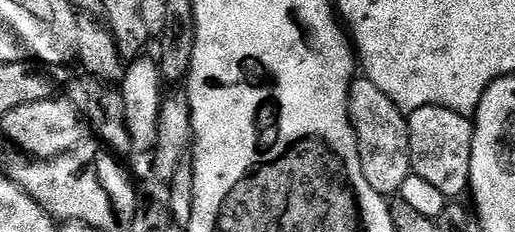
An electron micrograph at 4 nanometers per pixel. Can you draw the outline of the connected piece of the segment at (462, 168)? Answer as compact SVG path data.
M423 106L408 113L412 175L431 182L447 198L461 198L469 187L469 147L473 144L470 117L439 106Z

